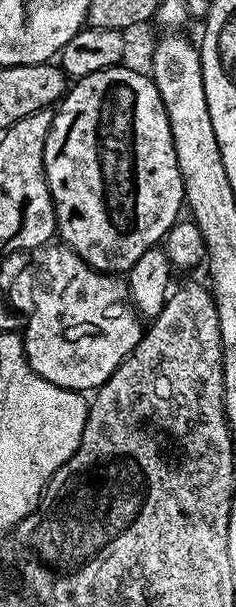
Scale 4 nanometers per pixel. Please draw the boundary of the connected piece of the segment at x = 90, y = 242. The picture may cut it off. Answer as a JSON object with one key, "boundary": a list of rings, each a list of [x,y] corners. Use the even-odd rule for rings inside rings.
{"boundary":[[[123,66],[96,70],[62,97],[44,146],[44,170],[61,243],[98,272],[129,273],[144,250],[161,245],[184,208],[182,175],[164,102],[153,79]]]}

